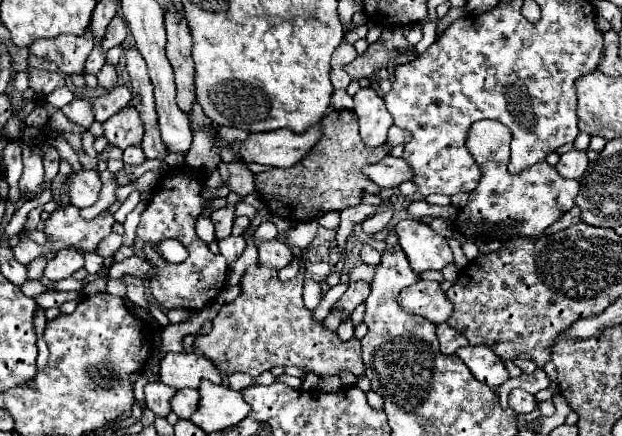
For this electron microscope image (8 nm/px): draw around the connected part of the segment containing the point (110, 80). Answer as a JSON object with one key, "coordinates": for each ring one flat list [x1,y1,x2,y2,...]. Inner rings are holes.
{"coordinates":[[108,63,96,73,96,77,98,77,98,85,100,85,102,89,106,89,106,91,118,85,118,73,116,73,116,69,114,69,112,65,108,65]]}

